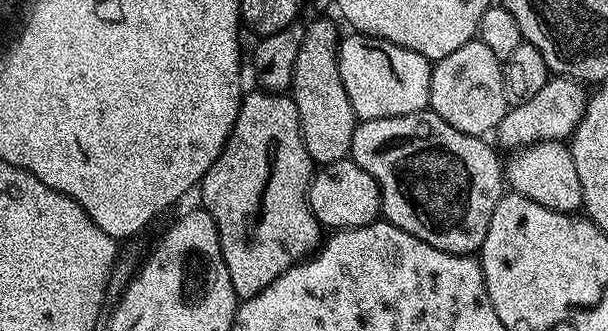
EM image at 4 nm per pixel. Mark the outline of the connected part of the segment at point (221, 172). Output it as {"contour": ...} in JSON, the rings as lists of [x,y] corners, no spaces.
{"contour":[[[255,91],[256,93],[245,92],[240,102],[240,110],[236,116],[234,127],[228,136],[228,142],[225,143],[224,149],[218,155],[218,159],[214,159],[214,163],[210,167],[210,171],[206,171],[203,181],[198,186],[198,194],[202,200],[203,208],[208,210],[208,214],[214,219],[214,223],[218,227],[218,239],[222,247],[222,259],[226,263],[226,271],[230,271],[230,283],[234,287],[237,298],[247,299],[258,295],[270,283],[274,283],[274,279],[278,279],[278,275],[282,275],[292,265],[299,265],[309,255],[317,252],[318,246],[321,244],[322,226],[316,220],[316,216],[312,213],[312,208],[308,205],[308,184],[312,182],[314,172],[314,162],[312,157],[306,151],[304,146],[304,136],[300,130],[300,116],[298,115],[298,107],[294,104],[291,96],[282,93],[269,93],[267,91]]]}

